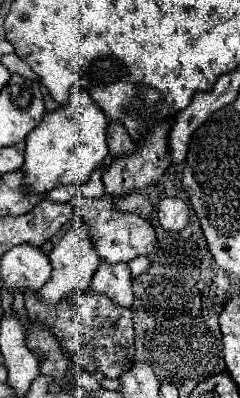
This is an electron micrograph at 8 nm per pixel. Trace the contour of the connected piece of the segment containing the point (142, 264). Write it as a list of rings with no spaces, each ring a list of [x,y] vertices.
[[[138,256],[131,260],[128,266],[130,266],[130,272],[132,272],[132,278],[136,278],[136,276],[144,274],[150,268],[150,261],[145,256]]]

